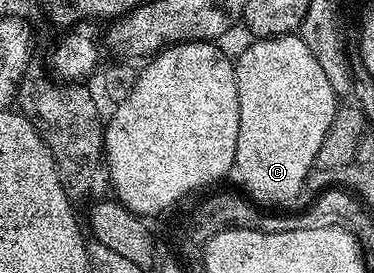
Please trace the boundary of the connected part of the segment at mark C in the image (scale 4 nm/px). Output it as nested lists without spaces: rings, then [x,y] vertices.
[[[300,34],[277,35],[273,39],[257,39],[253,44],[242,53],[236,56],[235,66],[237,68],[237,92],[239,93],[239,141],[235,149],[235,176],[242,183],[244,194],[249,199],[256,201],[258,204],[265,203],[281,203],[288,204],[289,200],[297,197],[302,186],[306,184],[306,179],[310,172],[314,170],[317,154],[319,153],[319,145],[323,145],[323,137],[327,137],[327,129],[331,129],[331,121],[335,117],[339,106],[339,96],[331,89],[331,81],[327,81],[323,68],[319,66],[319,61],[315,61],[311,49],[307,49],[307,45],[303,45]]]

